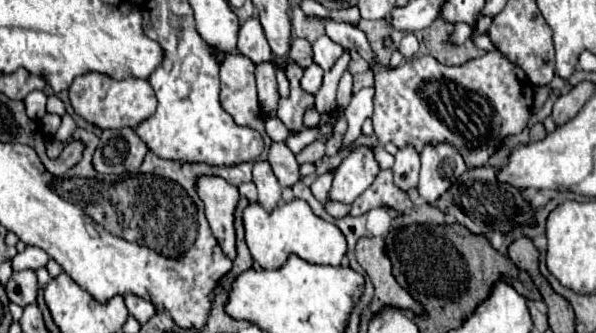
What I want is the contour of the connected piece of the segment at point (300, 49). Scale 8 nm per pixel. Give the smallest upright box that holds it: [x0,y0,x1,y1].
[288,39,312,69]

